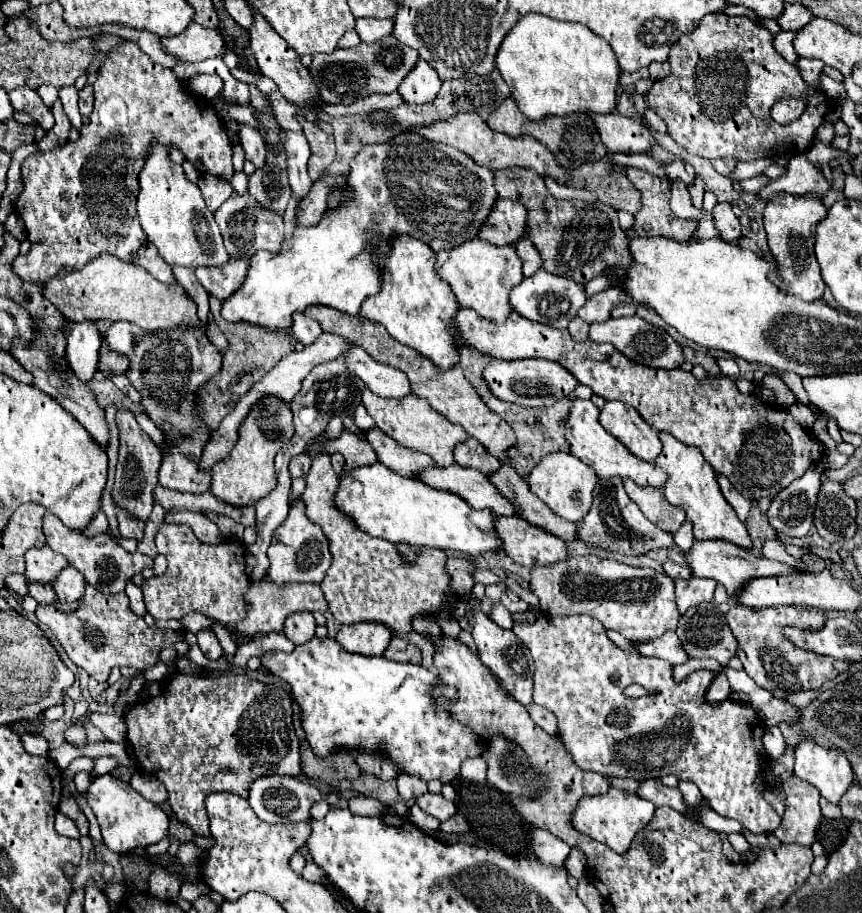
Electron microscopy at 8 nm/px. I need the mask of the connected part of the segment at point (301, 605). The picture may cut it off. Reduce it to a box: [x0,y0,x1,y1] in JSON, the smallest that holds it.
[224,578,328,636]

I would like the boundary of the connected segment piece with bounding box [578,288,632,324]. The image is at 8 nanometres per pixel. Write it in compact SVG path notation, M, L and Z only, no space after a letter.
M608 288L596 296L590 296L588 302L580 308L578 316L582 320L586 320L588 324L604 322L610 318L610 310L622 302L632 302L632 298L628 294L624 294L620 288Z

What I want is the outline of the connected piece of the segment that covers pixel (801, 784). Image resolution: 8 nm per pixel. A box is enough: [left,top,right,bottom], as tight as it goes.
[774,776,822,846]

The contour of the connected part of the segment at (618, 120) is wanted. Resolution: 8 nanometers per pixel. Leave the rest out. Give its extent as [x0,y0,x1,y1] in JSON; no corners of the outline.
[590,110,654,154]

